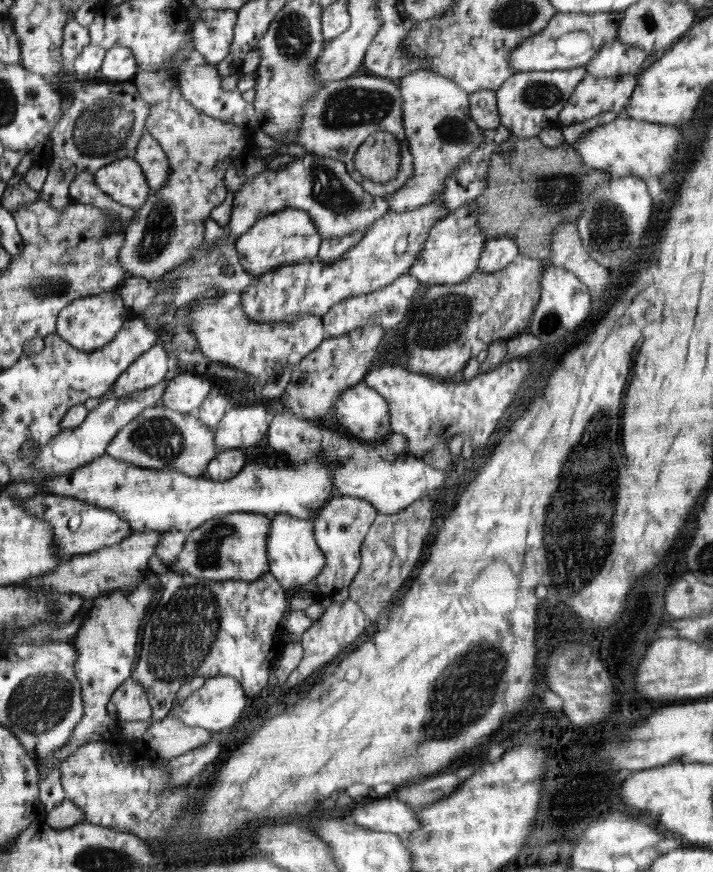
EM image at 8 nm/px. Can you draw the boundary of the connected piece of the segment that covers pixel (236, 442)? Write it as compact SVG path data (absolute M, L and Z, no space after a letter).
M264 405L228 408L215 430L216 450L252 448L260 445L269 430Z

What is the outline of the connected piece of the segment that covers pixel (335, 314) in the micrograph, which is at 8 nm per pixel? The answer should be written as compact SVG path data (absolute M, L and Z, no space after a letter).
M408 273L400 276L394 283L385 286L380 291L336 304L321 319L324 331L327 332L328 337L340 337L358 329L363 329L368 322L378 322L386 330L395 328L406 317L414 294L418 292L418 289L420 289L420 280L416 280L414 276L410 276Z

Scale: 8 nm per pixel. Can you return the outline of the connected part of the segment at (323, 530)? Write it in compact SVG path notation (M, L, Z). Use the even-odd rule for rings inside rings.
M337 495L328 499L312 520L315 525L316 544L327 557L324 570L310 583L290 589L290 594L294 595L299 590L304 592L307 590L314 596L316 603L319 603L324 598L332 598L341 588L348 587L357 576L359 567L362 566L363 540L367 538L367 532L376 518L378 518L378 510L366 499Z

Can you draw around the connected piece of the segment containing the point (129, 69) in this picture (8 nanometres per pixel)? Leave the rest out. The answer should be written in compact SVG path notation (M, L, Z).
M123 45L105 51L99 74L109 82L132 80L139 70L138 61L130 48Z

